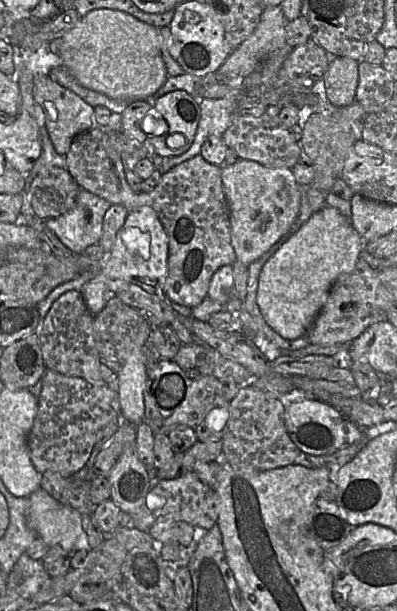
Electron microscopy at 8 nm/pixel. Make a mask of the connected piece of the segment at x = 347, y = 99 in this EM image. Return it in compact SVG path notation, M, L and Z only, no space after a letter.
M333 57L323 77L328 100L337 107L352 104L358 86L359 61L348 57Z

